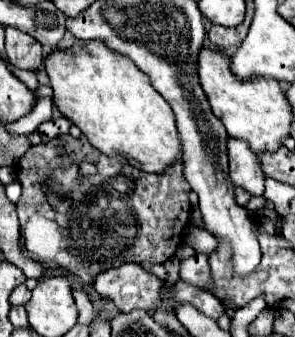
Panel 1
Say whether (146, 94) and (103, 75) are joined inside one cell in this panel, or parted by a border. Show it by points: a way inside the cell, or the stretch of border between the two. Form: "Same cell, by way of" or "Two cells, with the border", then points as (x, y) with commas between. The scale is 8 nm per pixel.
Same cell, by way of (126, 83)

